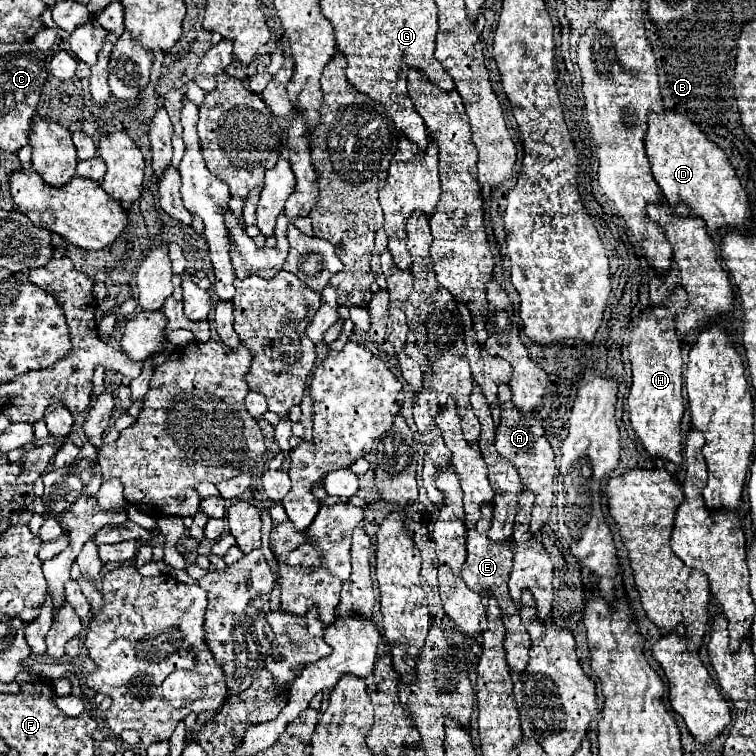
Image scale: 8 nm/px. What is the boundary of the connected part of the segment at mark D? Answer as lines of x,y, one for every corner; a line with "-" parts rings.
664,109
662,113
650,113
648,131
644,135
644,147
646,147
646,155
650,159
652,175
654,175
656,183
660,185
668,203
676,205
680,201
686,201
690,205
690,209
700,219
704,219
708,233
714,233
720,227
746,227
748,225
748,221
750,221
748,197
730,165
726,153
716,143
712,143
688,117
684,117
672,109

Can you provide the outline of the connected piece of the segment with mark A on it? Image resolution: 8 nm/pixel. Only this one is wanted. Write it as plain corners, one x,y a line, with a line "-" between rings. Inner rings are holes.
501,384
498,387
499,407
502,407
500,425
496,427
496,449
498,453
516,465
518,475
522,479
522,485
526,485
536,495
536,507
542,511
548,511
554,501
554,475
556,475
556,463
554,463
554,451
550,443
544,437
544,429
540,421
532,413
520,413
511,401
512,392
509,384

